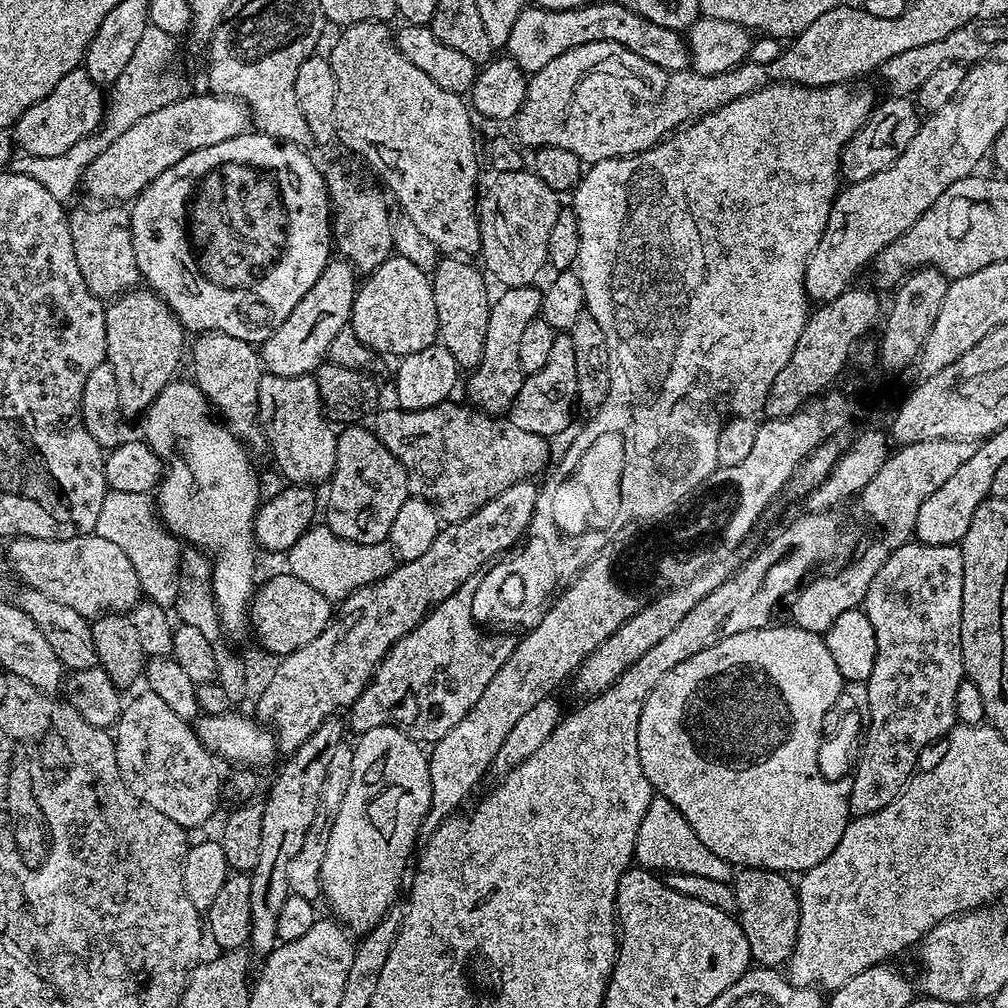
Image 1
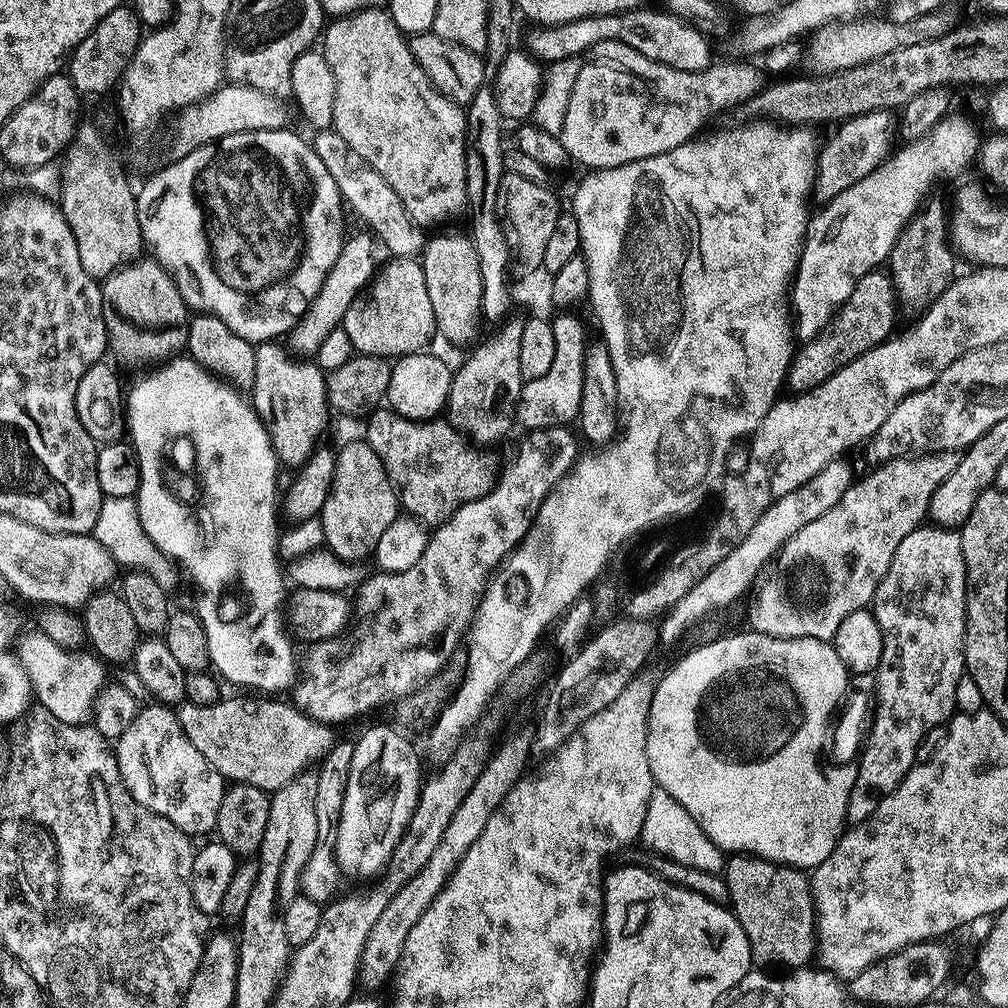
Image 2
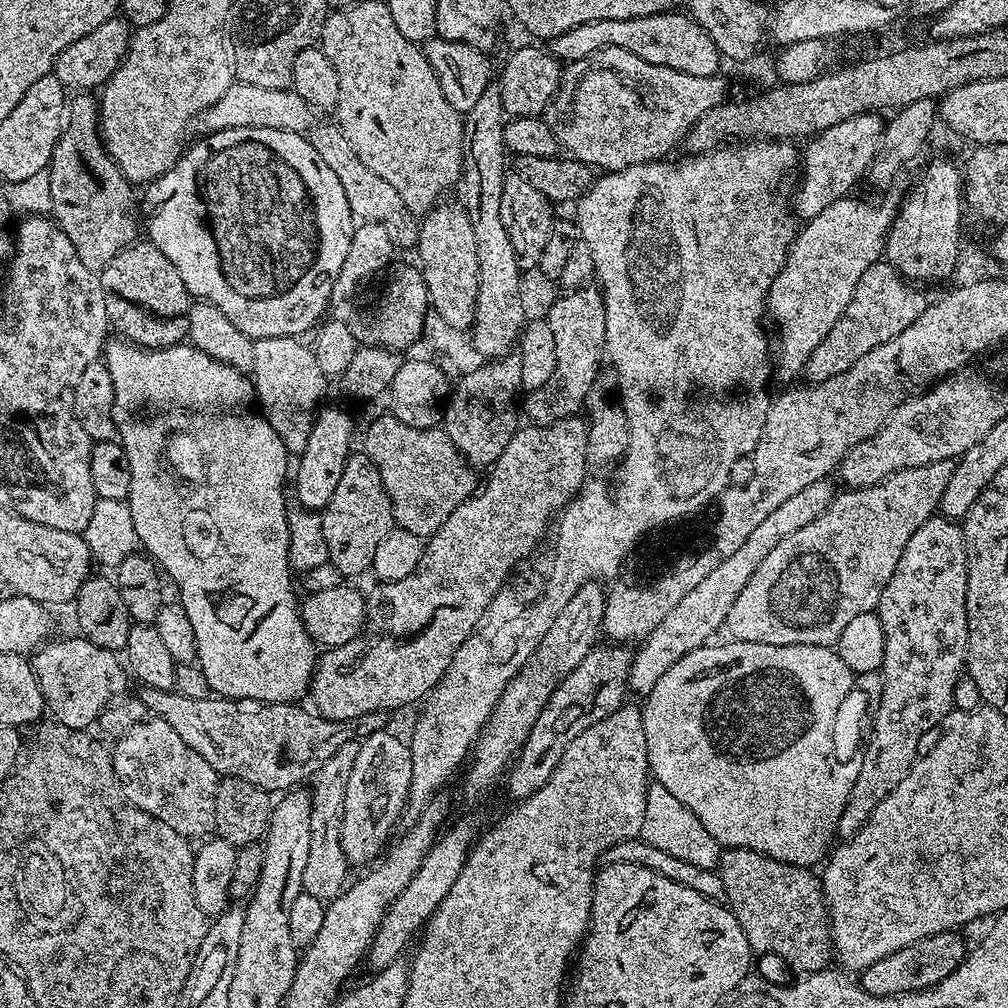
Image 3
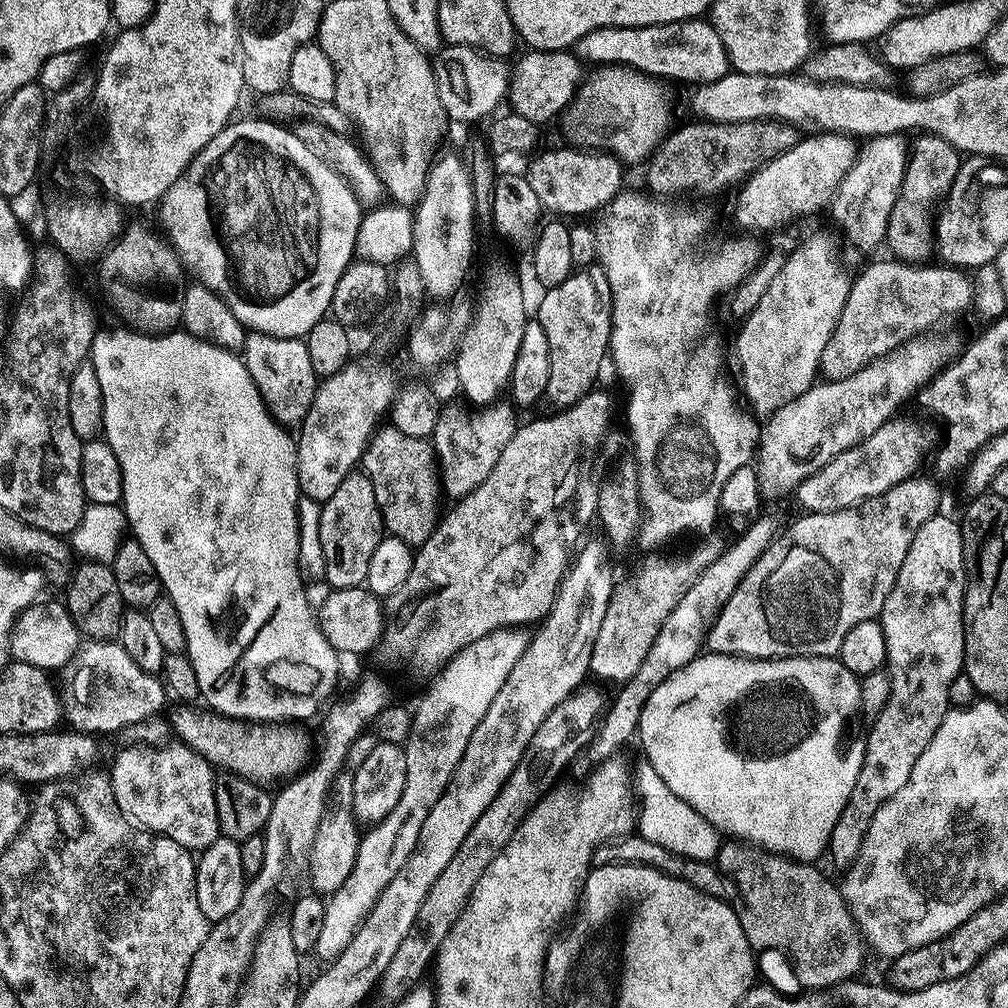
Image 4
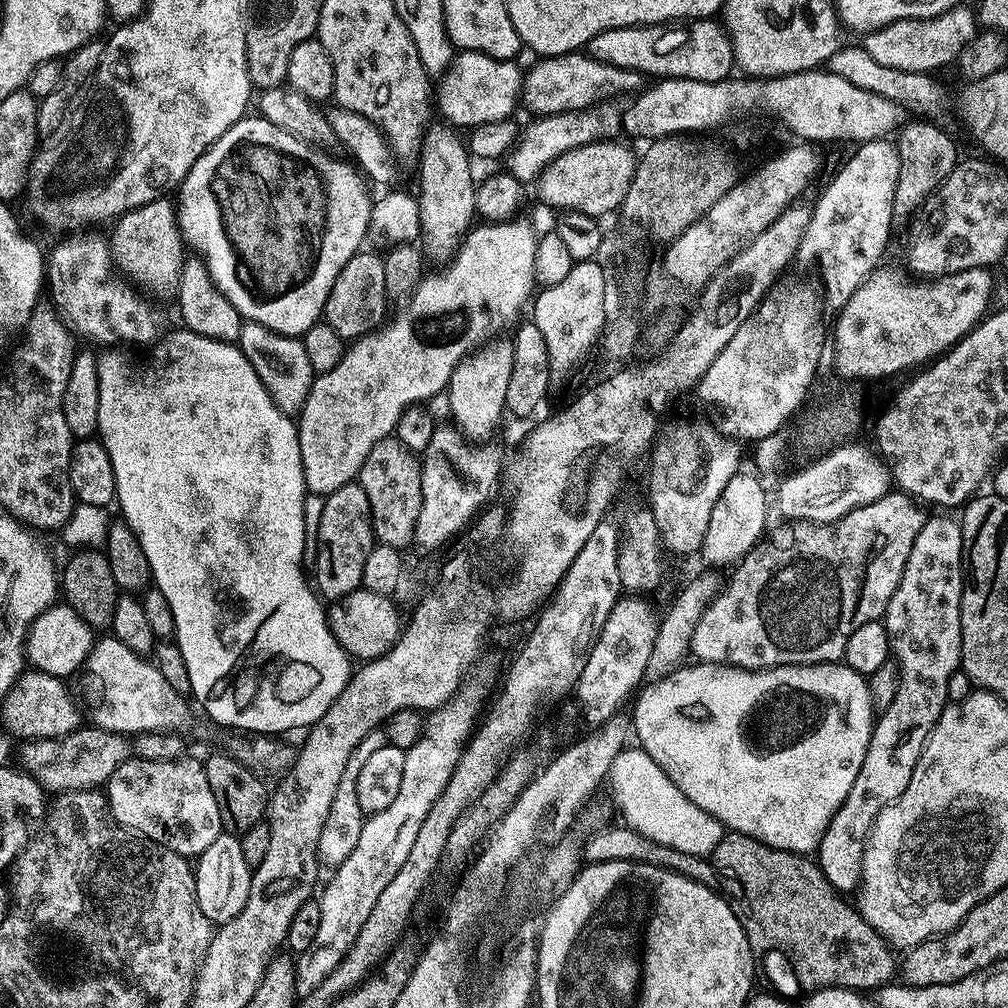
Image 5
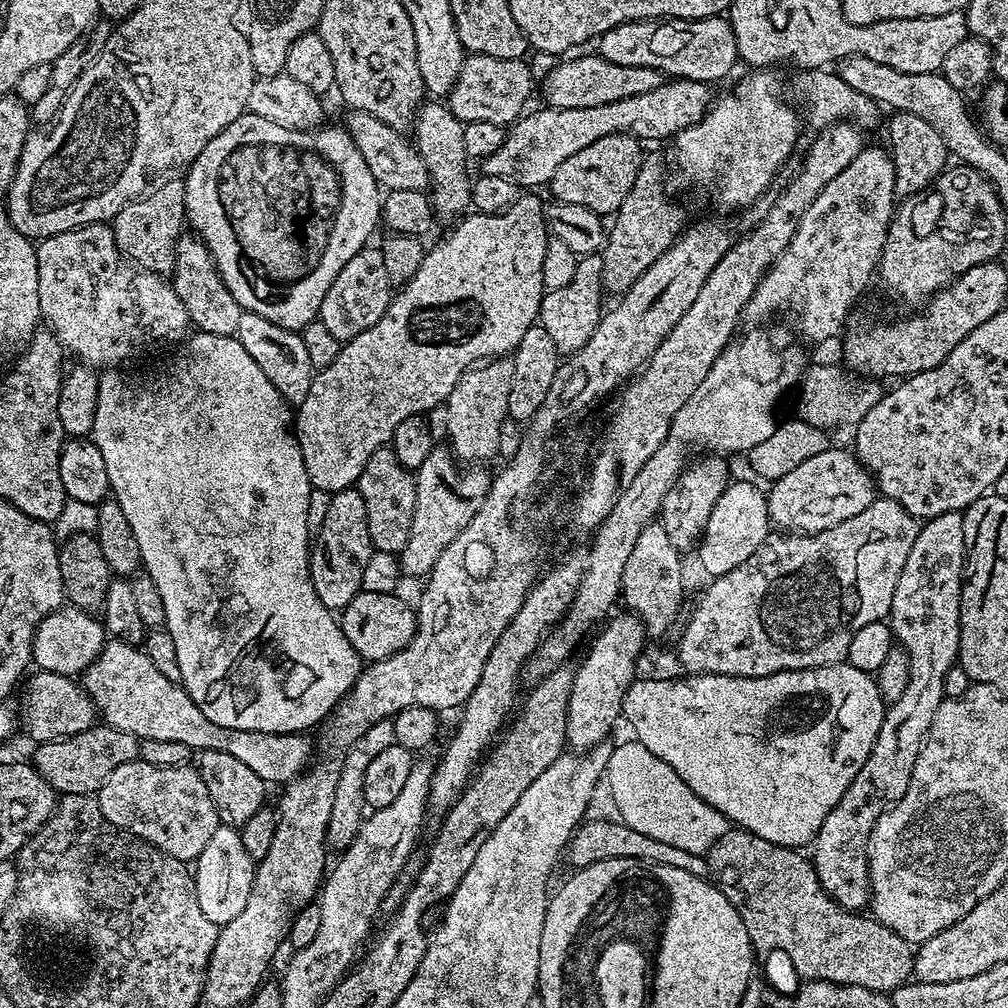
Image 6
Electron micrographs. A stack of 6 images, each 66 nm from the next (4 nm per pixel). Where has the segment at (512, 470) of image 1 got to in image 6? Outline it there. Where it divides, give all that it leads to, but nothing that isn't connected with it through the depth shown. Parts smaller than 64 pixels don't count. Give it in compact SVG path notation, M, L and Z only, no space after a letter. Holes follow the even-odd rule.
M385 446L370 454L360 475L358 487L362 502L366 502L366 526L370 530L373 549L398 554L406 546L410 534L410 522L416 501L415 475L400 465L391 447Z

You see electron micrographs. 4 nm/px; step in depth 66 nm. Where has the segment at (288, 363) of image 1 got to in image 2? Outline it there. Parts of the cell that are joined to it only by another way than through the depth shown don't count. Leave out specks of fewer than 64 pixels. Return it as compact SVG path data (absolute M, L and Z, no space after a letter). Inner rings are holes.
M352 235L345 239L342 250L338 254L338 262L334 262L334 266L326 274L326 282L322 282L322 290L318 290L316 297L308 304L308 309L301 314L291 332L287 333L286 341L288 340L289 344L287 347L293 353L301 352L300 356L304 358L315 354L322 346L322 342L326 342L326 334L341 327L344 315L356 296L368 288L378 269L376 252L372 249L373 241L369 240L364 236Z

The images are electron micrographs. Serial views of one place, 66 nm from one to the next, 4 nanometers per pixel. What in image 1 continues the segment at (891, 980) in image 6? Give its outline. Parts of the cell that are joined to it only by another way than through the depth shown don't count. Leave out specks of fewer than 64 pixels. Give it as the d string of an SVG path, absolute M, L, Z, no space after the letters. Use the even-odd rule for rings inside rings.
M766 866L739 869L732 880L735 890L736 916L750 943L753 961L761 967L779 967L787 963L797 940L797 889L783 873L770 871Z

